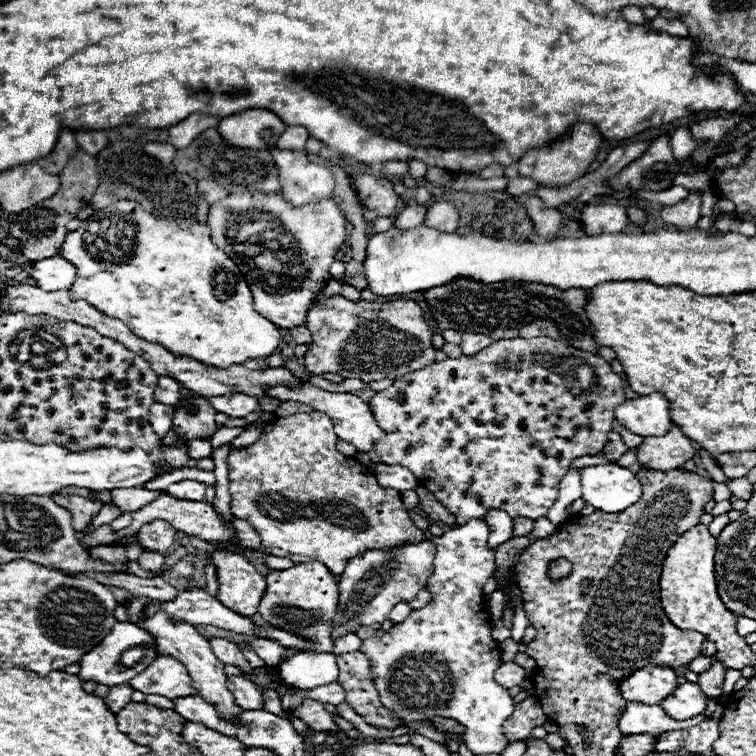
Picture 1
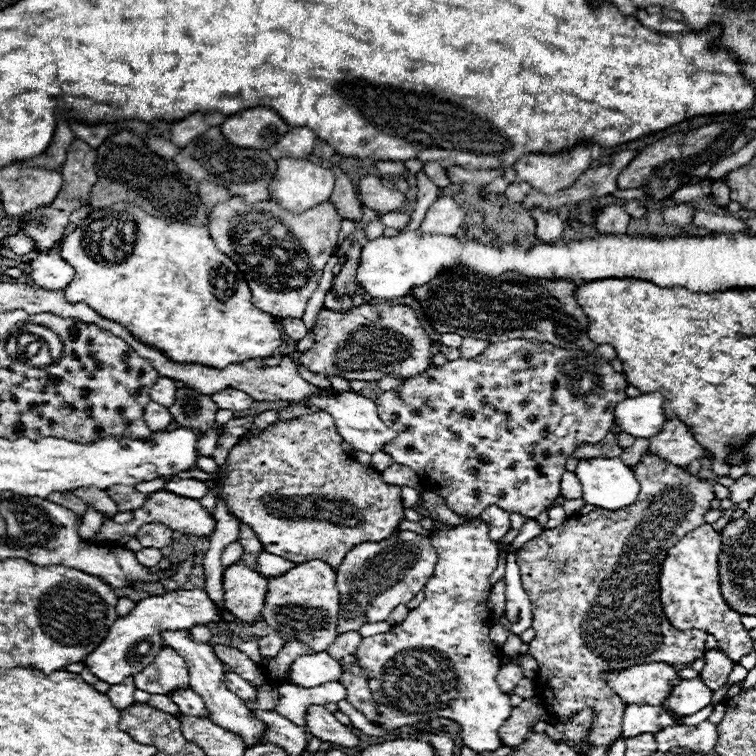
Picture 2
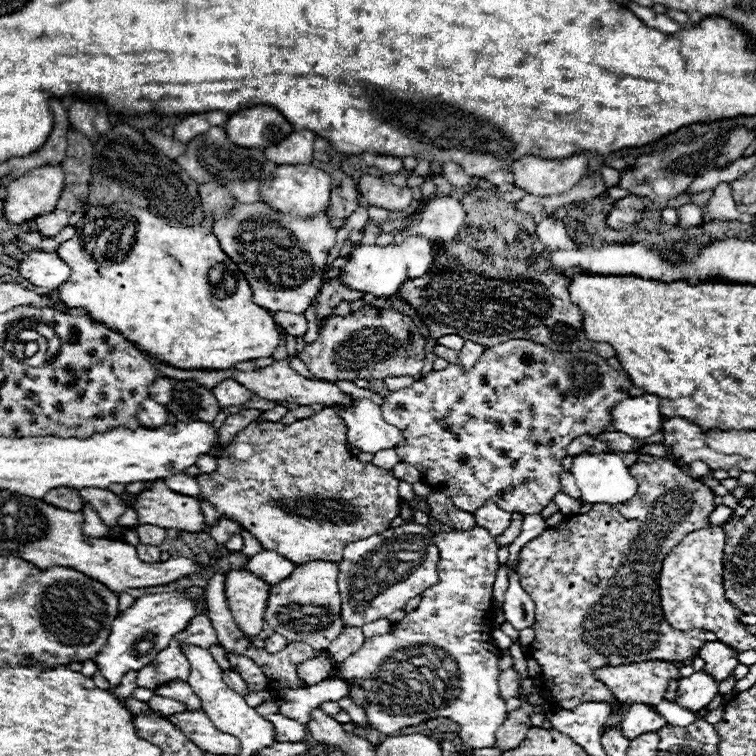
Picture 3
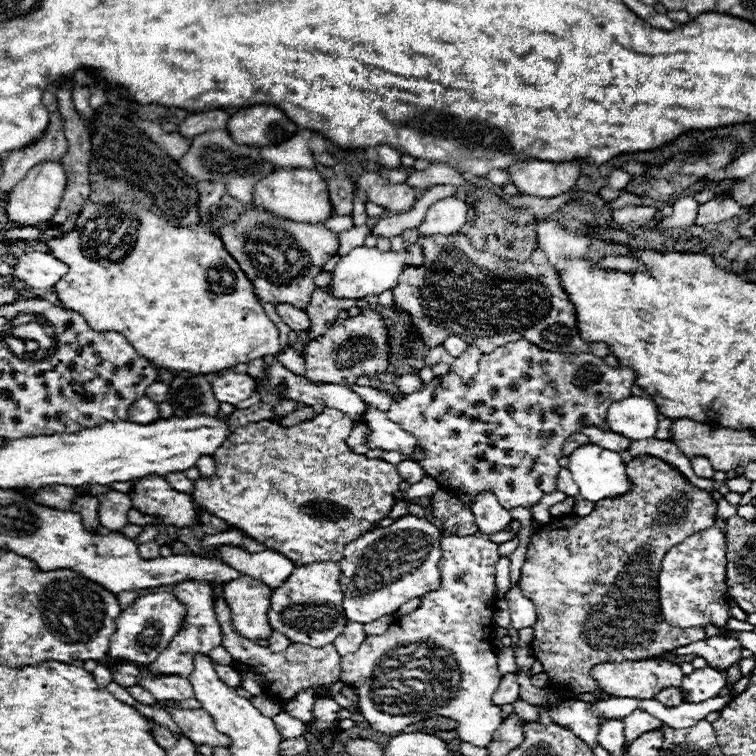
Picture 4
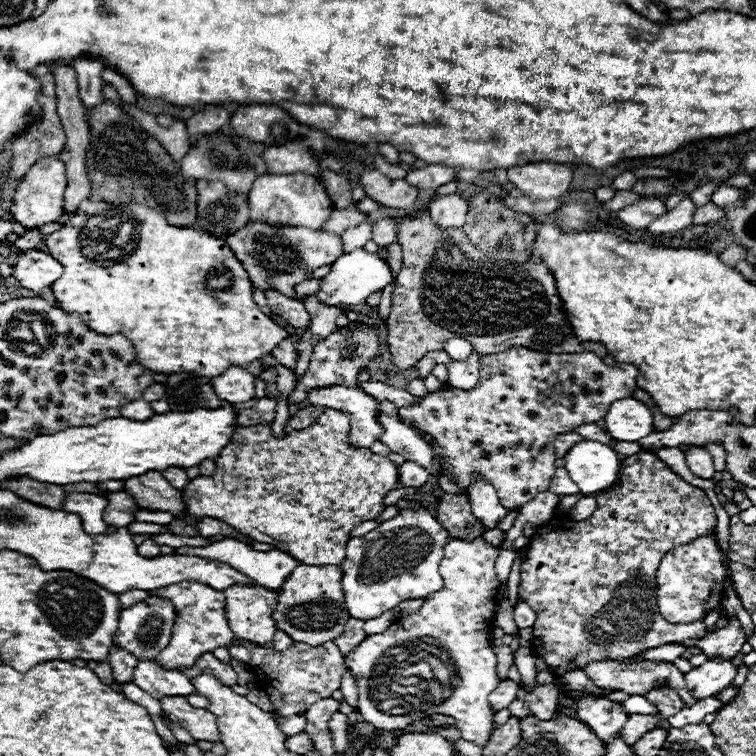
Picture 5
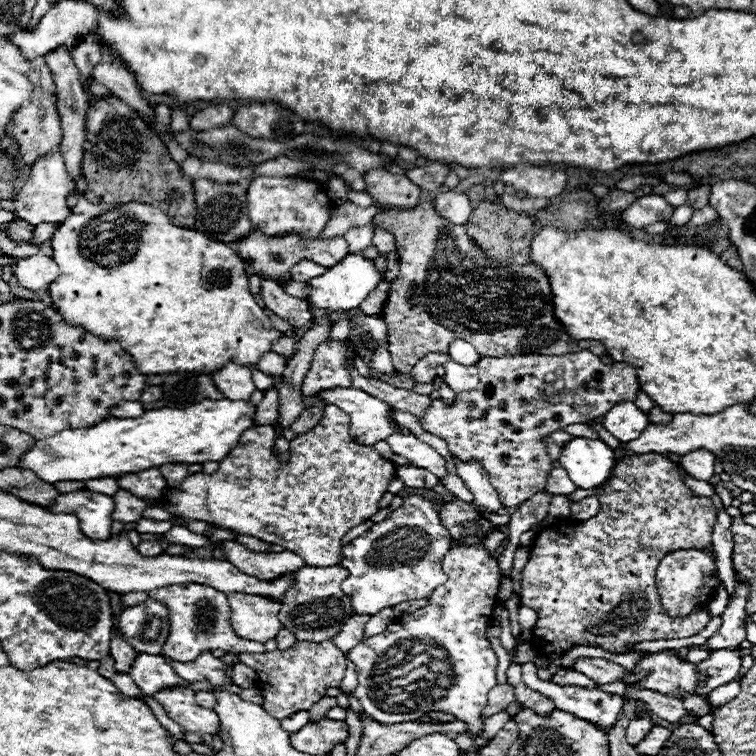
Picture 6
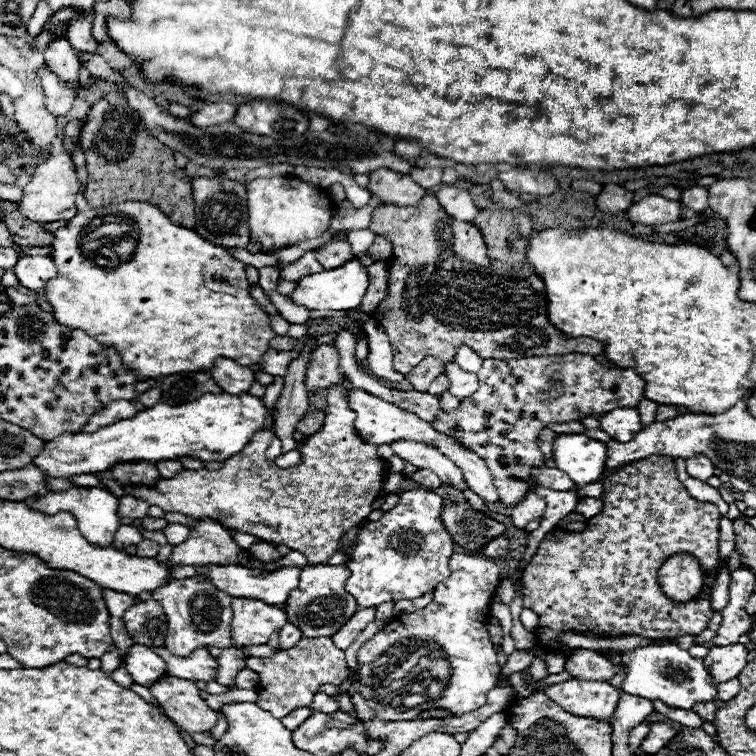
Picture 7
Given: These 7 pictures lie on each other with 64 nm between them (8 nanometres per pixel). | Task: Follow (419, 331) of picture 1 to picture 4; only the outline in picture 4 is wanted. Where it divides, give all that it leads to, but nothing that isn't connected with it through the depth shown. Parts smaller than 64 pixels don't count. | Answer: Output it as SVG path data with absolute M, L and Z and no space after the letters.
M362 310L362 314L346 320L336 320L324 336L312 340L304 348L306 378L310 382L336 382L336 384L356 384L360 376L384 374L390 364L388 346L388 326L384 318L374 310Z

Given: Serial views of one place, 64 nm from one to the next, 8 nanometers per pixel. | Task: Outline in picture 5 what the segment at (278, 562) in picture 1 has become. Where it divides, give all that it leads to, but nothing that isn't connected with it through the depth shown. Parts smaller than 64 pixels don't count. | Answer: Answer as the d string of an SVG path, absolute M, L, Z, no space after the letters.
M222 540L222 542L216 542L216 544L210 544L206 548L190 548L190 546L182 546L182 548L176 548L178 554L184 554L184 556L200 556L200 558L208 558L208 560L222 560L226 564L230 564L232 568L240 570L242 574L246 574L248 578L252 578L254 582L266 586L266 588L272 588L272 590L280 590L280 586L284 584L284 580L288 578L288 574L292 574L292 570L298 566L298 562L284 554L284 552L278 552L278 550L268 550L268 552L256 552L252 550L248 544L244 542L238 542L238 540Z

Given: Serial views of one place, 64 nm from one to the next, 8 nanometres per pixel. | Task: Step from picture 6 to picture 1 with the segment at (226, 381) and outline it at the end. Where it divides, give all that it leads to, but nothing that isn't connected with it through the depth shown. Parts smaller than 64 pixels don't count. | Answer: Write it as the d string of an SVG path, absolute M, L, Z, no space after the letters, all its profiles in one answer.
M226 394L226 396L208 398L208 400L218 412L224 412L230 418L246 418L258 406L258 400L246 394Z

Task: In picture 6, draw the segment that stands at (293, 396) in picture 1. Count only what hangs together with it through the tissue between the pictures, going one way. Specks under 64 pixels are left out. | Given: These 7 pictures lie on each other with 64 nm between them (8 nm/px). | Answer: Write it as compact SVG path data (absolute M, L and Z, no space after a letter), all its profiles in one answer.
M396 424L396 430L398 430L396 434L390 434L386 438L394 454L404 456L408 462L416 466L424 466L426 470L432 470L432 474L436 474L438 478L446 474L446 462L434 448L430 448L428 444L424 444L414 434L410 434L406 428L400 428L398 424Z

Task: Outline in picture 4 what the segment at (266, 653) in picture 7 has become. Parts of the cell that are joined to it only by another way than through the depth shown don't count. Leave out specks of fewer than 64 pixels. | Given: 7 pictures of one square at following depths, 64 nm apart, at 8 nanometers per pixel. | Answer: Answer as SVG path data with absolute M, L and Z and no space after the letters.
M180 582L174 588L176 598L180 598L180 602L184 602L184 606L188 608L188 618L184 620L184 626L178 630L178 634L172 638L172 642L168 644L168 648L164 648L156 662L148 664L148 674L152 676L188 676L194 670L194 654L202 652L208 654L212 648L222 644L222 634L220 634L220 626L216 622L216 614L214 614L214 592L208 584L198 584L198 582Z

